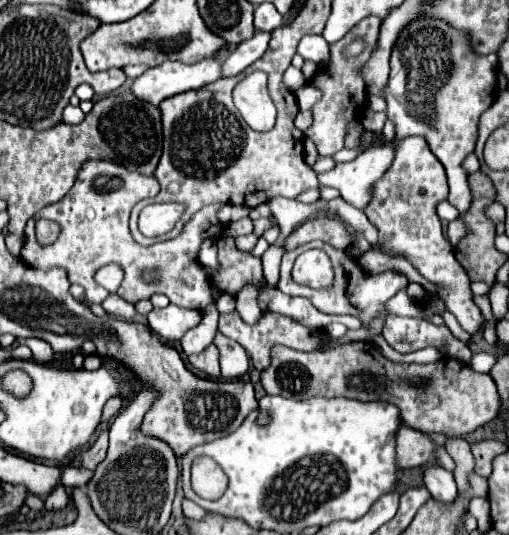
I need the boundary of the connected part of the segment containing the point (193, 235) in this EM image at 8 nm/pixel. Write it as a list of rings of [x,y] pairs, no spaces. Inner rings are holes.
[[[89,160],[83,164],[79,178],[71,192],[61,198],[59,202],[39,210],[25,228],[25,244],[21,250],[21,258],[31,264],[33,268],[53,268],[61,266],[69,274],[71,284],[79,284],[85,290],[85,304],[101,304],[109,292],[95,282],[95,274],[99,268],[107,264],[119,264],[125,272],[125,278],[117,290],[117,294],[135,304],[143,298],[151,298],[153,294],[165,294],[173,304],[183,308],[205,308],[213,298],[209,294],[209,276],[199,262],[199,248],[207,238],[223,238],[225,226],[217,218],[219,210],[225,204],[211,204],[205,206],[201,212],[193,216],[193,220],[185,226],[183,234],[169,244],[155,244],[155,246],[141,246],[129,234],[129,212],[135,202],[143,198],[153,198],[159,192],[159,184],[155,176],[145,176],[141,172],[129,172],[119,164],[105,162],[105,160]],[[37,220],[55,220],[61,226],[59,238],[49,244],[41,246],[35,238],[35,222]],[[141,270],[157,270],[161,274],[159,284],[145,284],[139,274]]]

